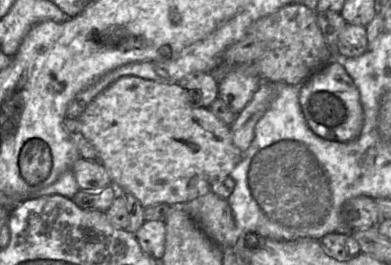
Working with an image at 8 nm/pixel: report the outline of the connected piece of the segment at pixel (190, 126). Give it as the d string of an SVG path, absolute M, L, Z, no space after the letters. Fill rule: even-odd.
M135 76L121 77L95 97L78 120L82 124L84 137L94 146L99 162L108 172L112 180L111 185L115 185L120 191L119 194L128 193L136 197L144 208L159 204L179 207L188 205L192 200L207 193L212 185L229 176L243 156L243 153L232 142L230 127L220 121L208 108L192 107L188 102L187 90L181 86L181 83L164 84Z

